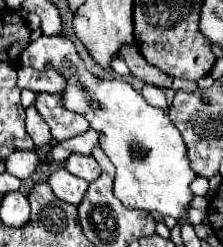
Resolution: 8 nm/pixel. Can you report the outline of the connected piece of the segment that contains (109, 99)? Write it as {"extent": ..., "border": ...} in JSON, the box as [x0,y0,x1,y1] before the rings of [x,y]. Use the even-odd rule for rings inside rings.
{"extent":[16,35,206,225],"border":[[[40,35],[36,41],[30,41],[26,51],[22,51],[18,57],[16,65],[32,67],[38,71],[42,71],[44,65],[52,65],[66,77],[68,89],[62,95],[64,105],[66,109],[84,115],[92,129],[104,133],[100,147],[116,167],[114,195],[126,207],[158,211],[164,217],[174,217],[176,221],[186,219],[190,225],[202,223],[206,213],[190,207],[194,199],[190,183],[196,179],[196,173],[190,165],[180,131],[162,109],[148,105],[146,99],[128,81],[104,81],[94,77],[90,71],[86,71],[72,41],[62,35]]]}

